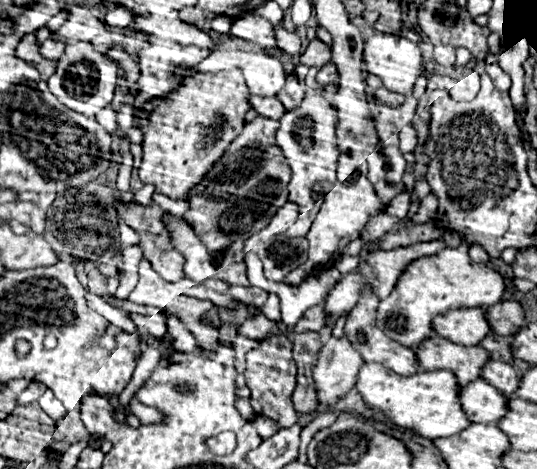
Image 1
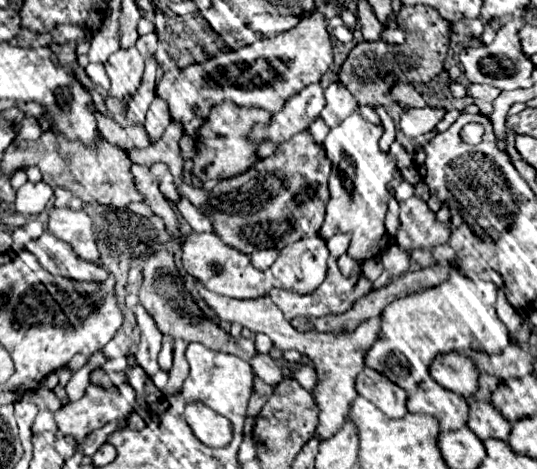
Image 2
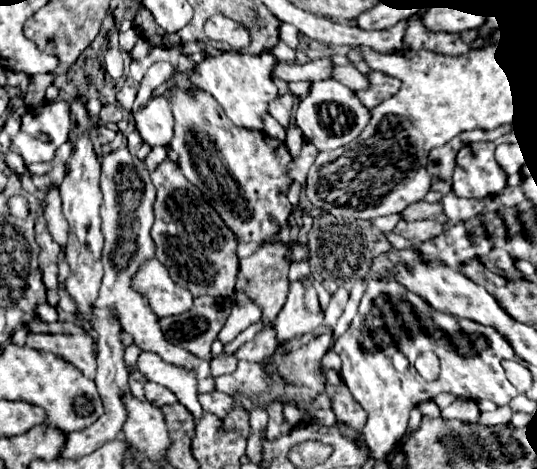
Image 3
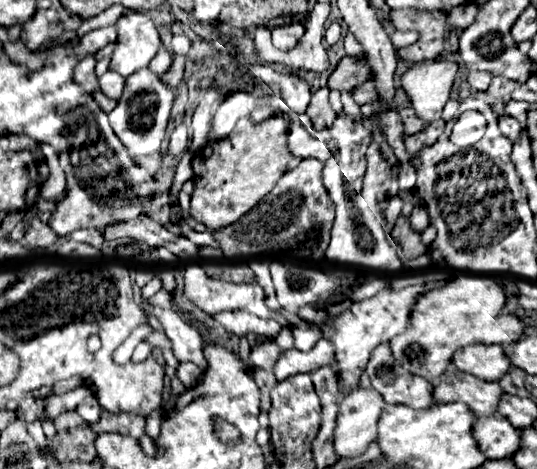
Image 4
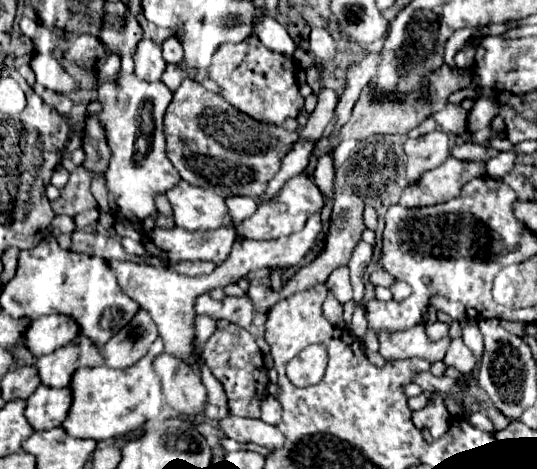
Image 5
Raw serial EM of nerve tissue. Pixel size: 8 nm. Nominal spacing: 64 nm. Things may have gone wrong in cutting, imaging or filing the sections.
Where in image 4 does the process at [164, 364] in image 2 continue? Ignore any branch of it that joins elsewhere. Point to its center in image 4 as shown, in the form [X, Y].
[186, 342]

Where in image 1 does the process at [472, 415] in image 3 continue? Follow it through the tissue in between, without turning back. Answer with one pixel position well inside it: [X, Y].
[5, 400]

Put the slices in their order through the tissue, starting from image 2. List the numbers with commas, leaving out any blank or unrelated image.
2, 5, 4, 1, 3

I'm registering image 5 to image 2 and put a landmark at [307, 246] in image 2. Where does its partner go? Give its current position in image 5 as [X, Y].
[189, 193]

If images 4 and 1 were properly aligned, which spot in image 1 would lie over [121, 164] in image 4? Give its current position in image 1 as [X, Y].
[63, 124]

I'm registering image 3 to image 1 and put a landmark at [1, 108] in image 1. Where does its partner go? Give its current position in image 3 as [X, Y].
[423, 134]

